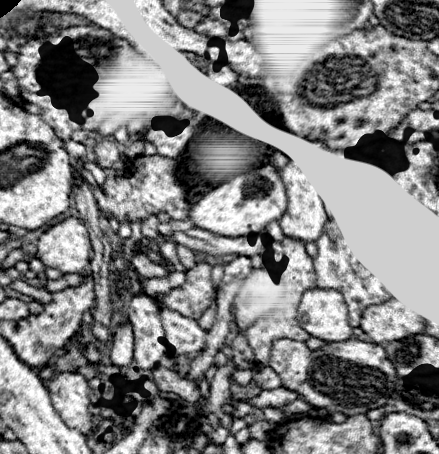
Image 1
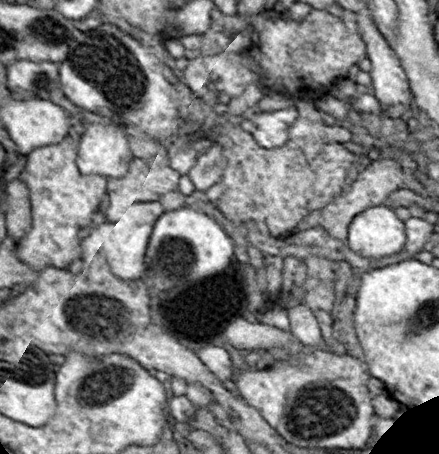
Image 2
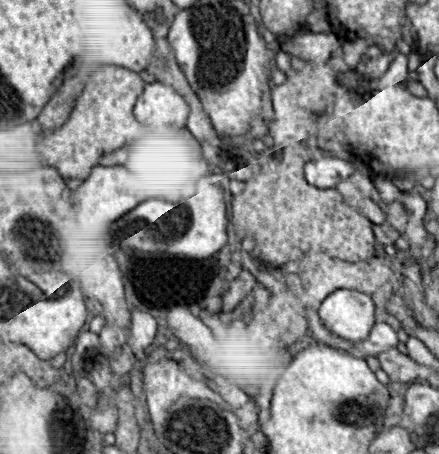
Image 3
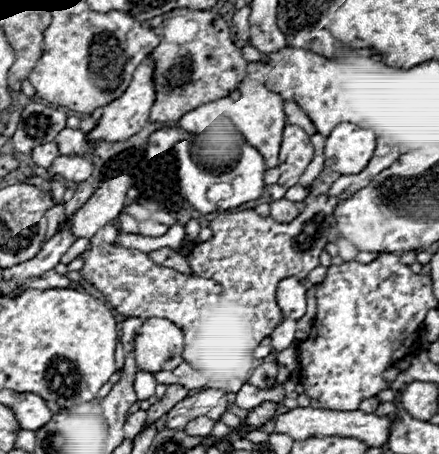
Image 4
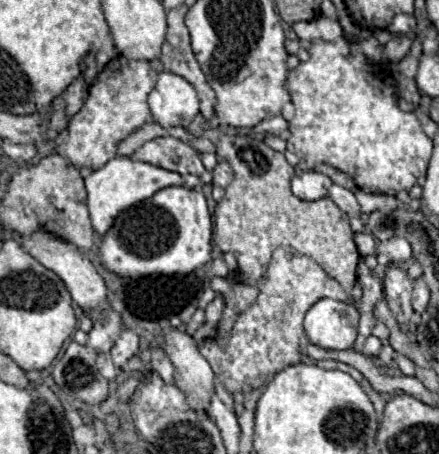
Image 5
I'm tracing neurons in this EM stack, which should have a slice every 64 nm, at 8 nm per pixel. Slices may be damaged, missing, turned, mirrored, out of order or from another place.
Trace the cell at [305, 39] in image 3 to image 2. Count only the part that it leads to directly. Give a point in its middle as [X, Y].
[194, 18]

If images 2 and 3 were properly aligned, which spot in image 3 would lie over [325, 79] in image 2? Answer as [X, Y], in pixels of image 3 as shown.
[395, 161]

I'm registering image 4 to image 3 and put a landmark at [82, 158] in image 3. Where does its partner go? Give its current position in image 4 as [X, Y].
[287, 82]

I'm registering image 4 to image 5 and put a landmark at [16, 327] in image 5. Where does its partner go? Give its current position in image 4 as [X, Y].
[70, 57]

